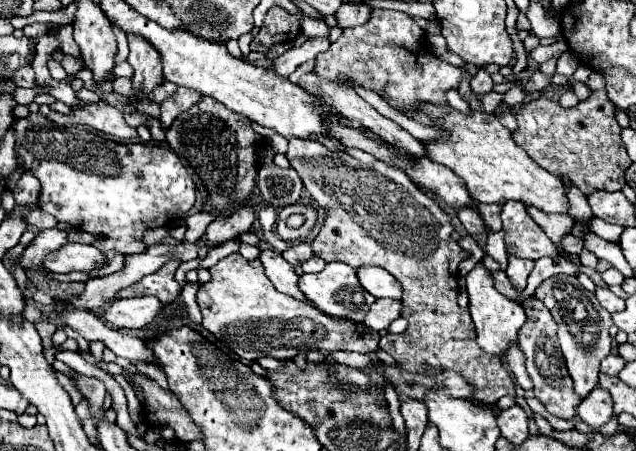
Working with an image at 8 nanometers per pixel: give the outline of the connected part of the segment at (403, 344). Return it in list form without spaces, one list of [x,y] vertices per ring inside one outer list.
[[[289,139],[289,151],[285,153],[293,169],[299,173],[301,181],[305,183],[311,197],[317,201],[319,207],[327,209],[327,219],[321,227],[321,231],[315,237],[315,255],[319,255],[323,261],[341,261],[351,267],[363,267],[363,265],[379,265],[387,269],[403,287],[403,317],[409,321],[409,327],[403,335],[387,333],[381,337],[379,345],[383,351],[387,351],[395,361],[401,361],[403,367],[411,373],[419,369],[421,363],[427,365],[443,365],[445,369],[455,369],[475,385],[475,401],[477,403],[495,403],[503,395],[515,395],[515,383],[505,369],[501,357],[485,353],[475,337],[475,327],[471,321],[471,315],[467,309],[461,309],[457,305],[457,265],[461,259],[469,257],[457,241],[451,239],[451,223],[445,211],[437,205],[435,199],[427,197],[405,173],[399,173],[399,169],[391,169],[391,165],[383,165],[381,161],[375,161],[373,165],[359,165],[357,159],[353,159],[345,151],[329,151],[321,143],[315,141],[303,141],[303,139]]]

